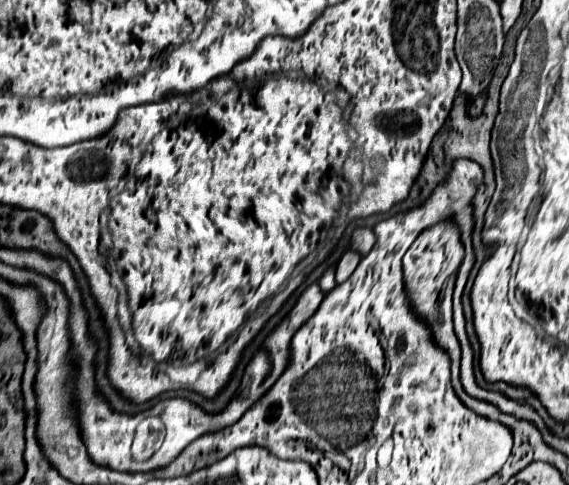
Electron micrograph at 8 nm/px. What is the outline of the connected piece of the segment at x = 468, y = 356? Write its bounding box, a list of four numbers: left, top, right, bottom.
[456,329,478,399]

